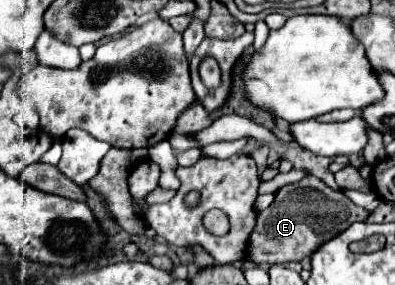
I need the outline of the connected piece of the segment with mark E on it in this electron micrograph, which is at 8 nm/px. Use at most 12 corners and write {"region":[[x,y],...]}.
{"region":[[317,177],[277,191],[249,261],[309,257],[367,209]]}

